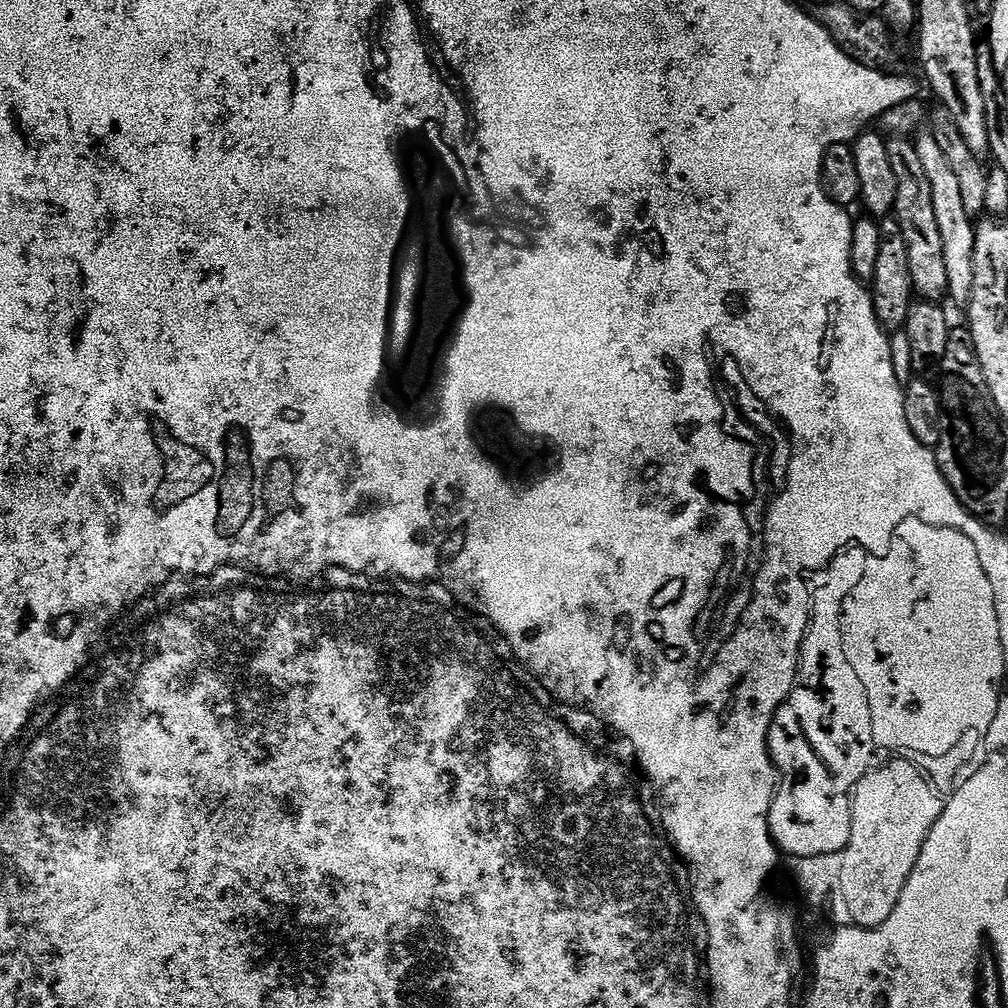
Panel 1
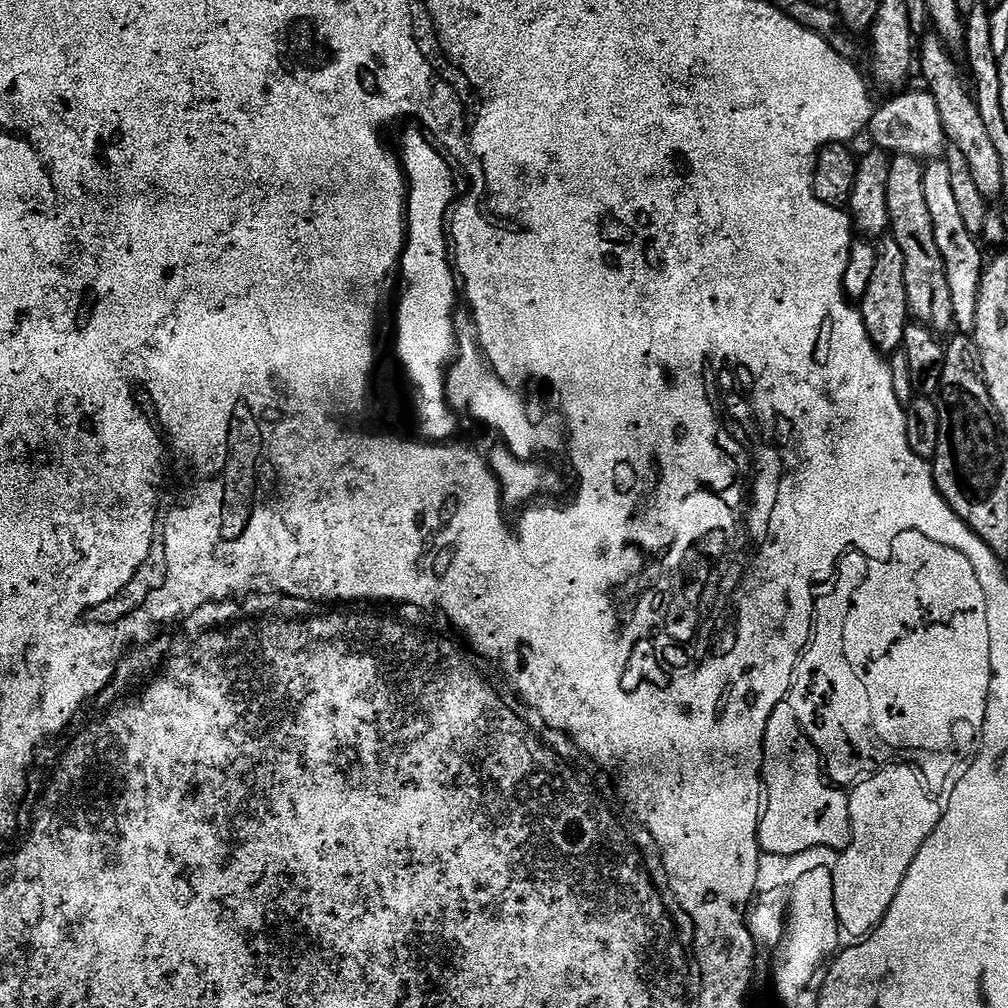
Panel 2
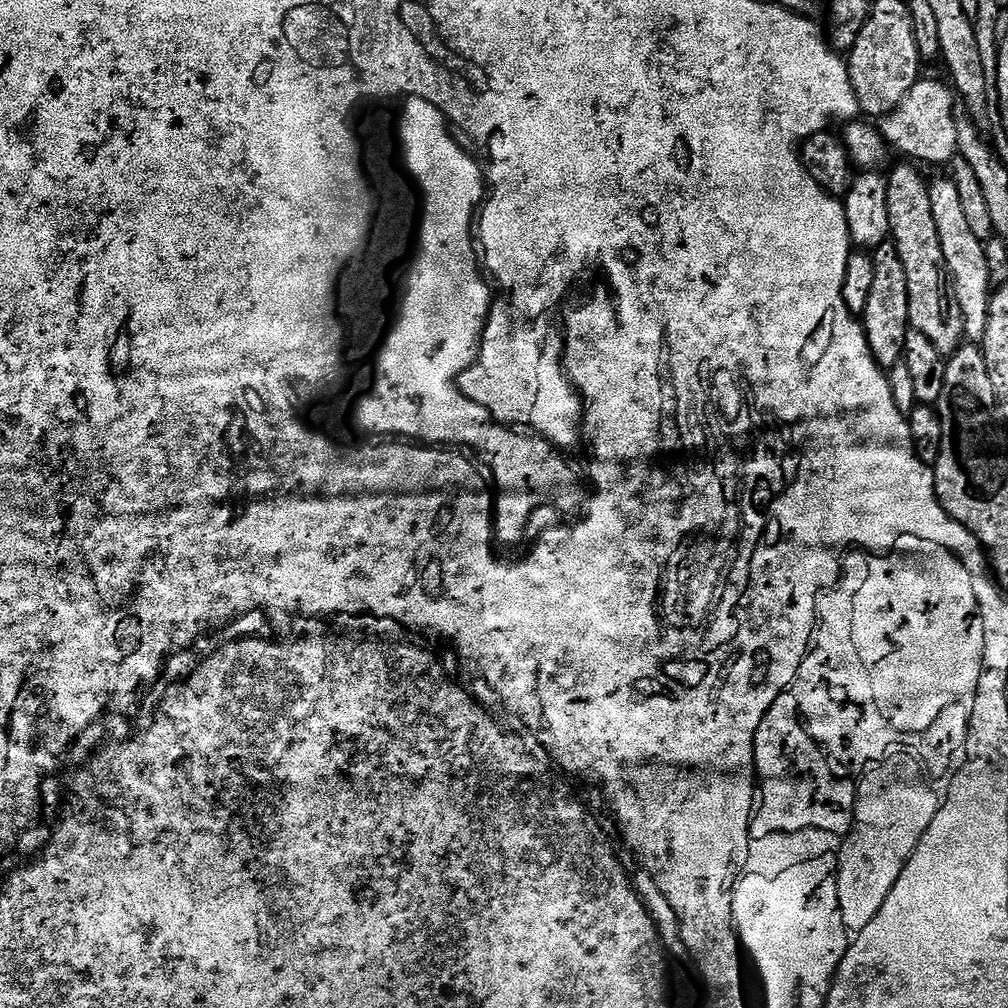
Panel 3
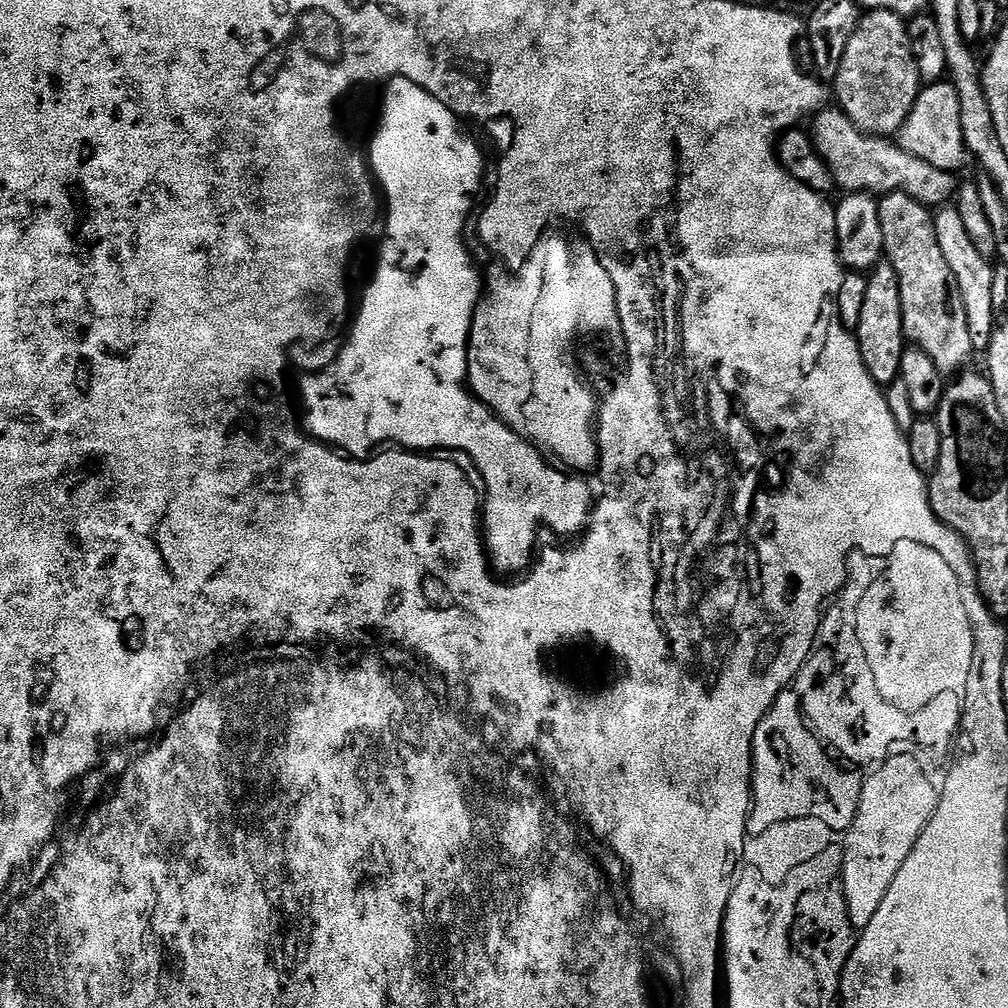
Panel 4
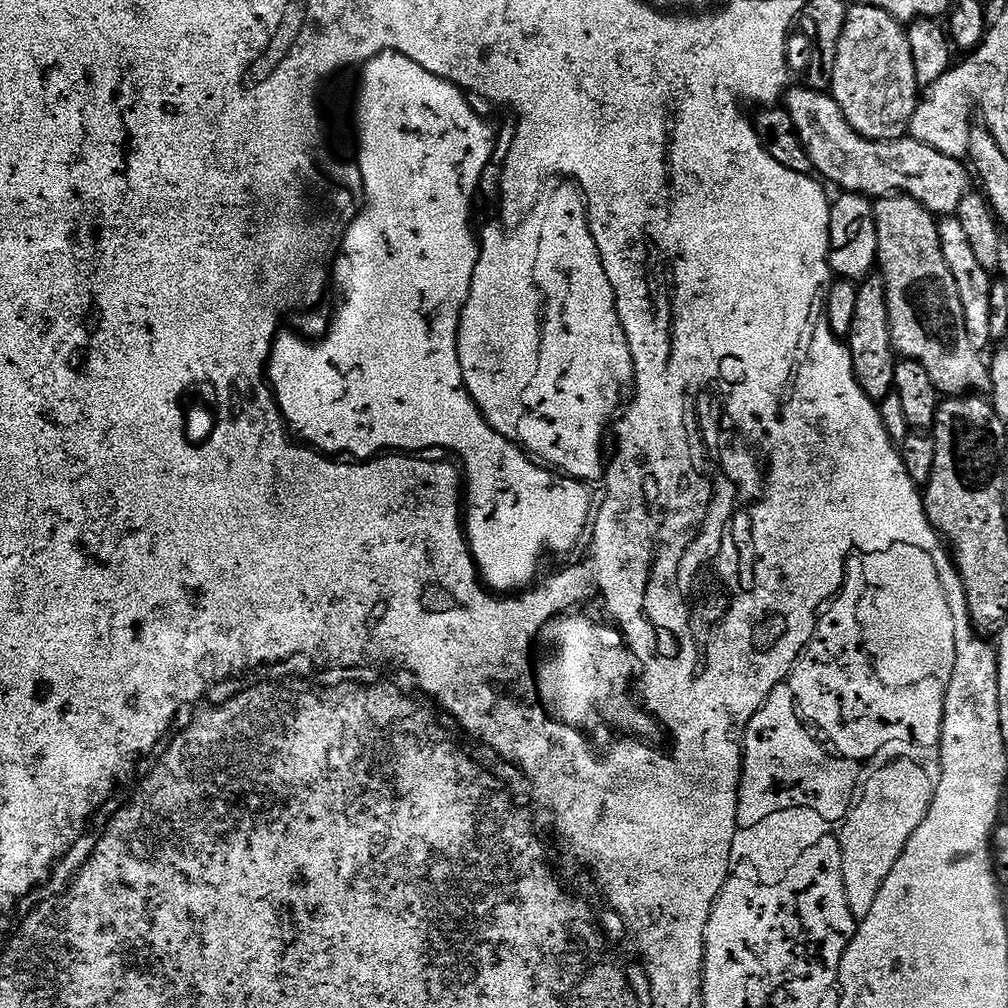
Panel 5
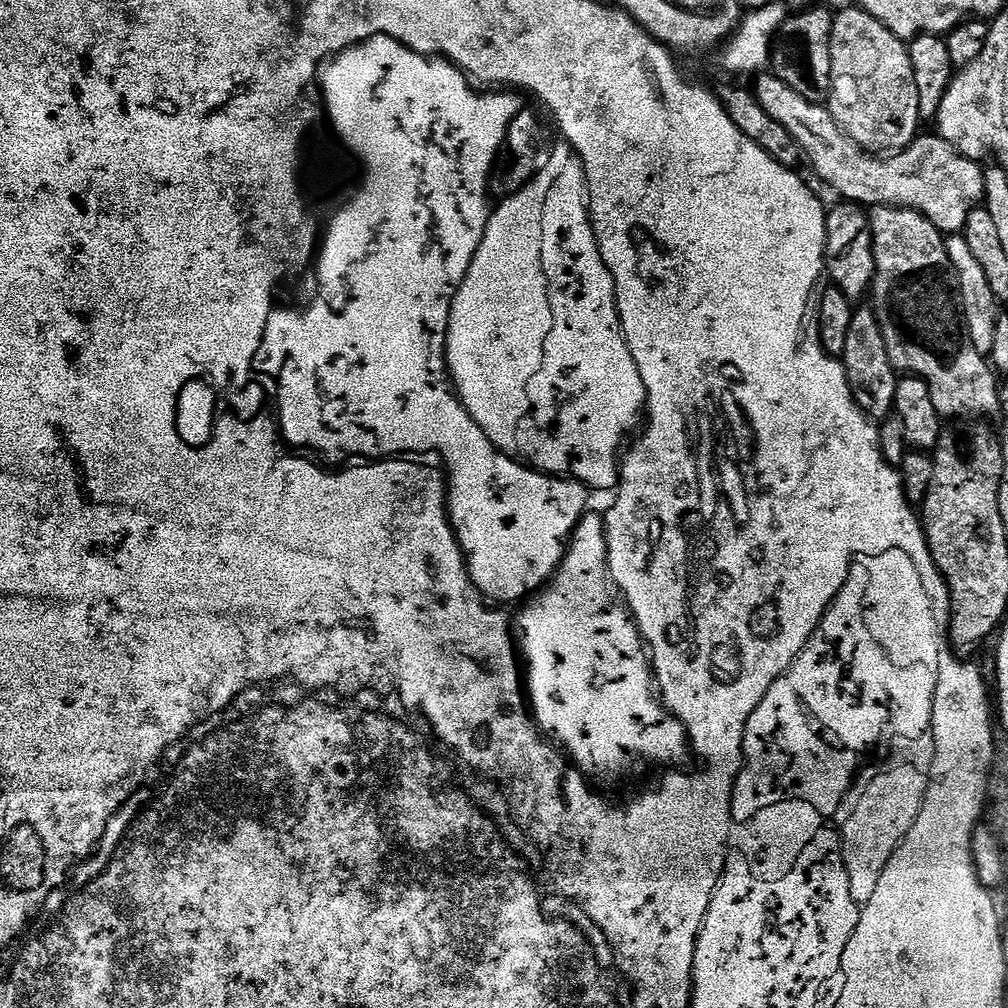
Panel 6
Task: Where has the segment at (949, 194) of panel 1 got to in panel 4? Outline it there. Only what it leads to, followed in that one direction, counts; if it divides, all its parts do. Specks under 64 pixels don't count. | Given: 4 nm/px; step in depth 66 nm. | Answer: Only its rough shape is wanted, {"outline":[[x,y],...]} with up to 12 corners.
{"outline":[[956,208],[935,213],[938,246],[966,310],[973,349],[998,323],[993,265]]}

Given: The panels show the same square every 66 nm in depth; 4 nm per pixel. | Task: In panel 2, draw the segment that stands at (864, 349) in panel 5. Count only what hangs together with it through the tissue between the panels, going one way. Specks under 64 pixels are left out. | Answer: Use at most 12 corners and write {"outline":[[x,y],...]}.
{"outline":[[875,245],[858,307],[874,346],[891,354],[910,322],[902,246]]}

